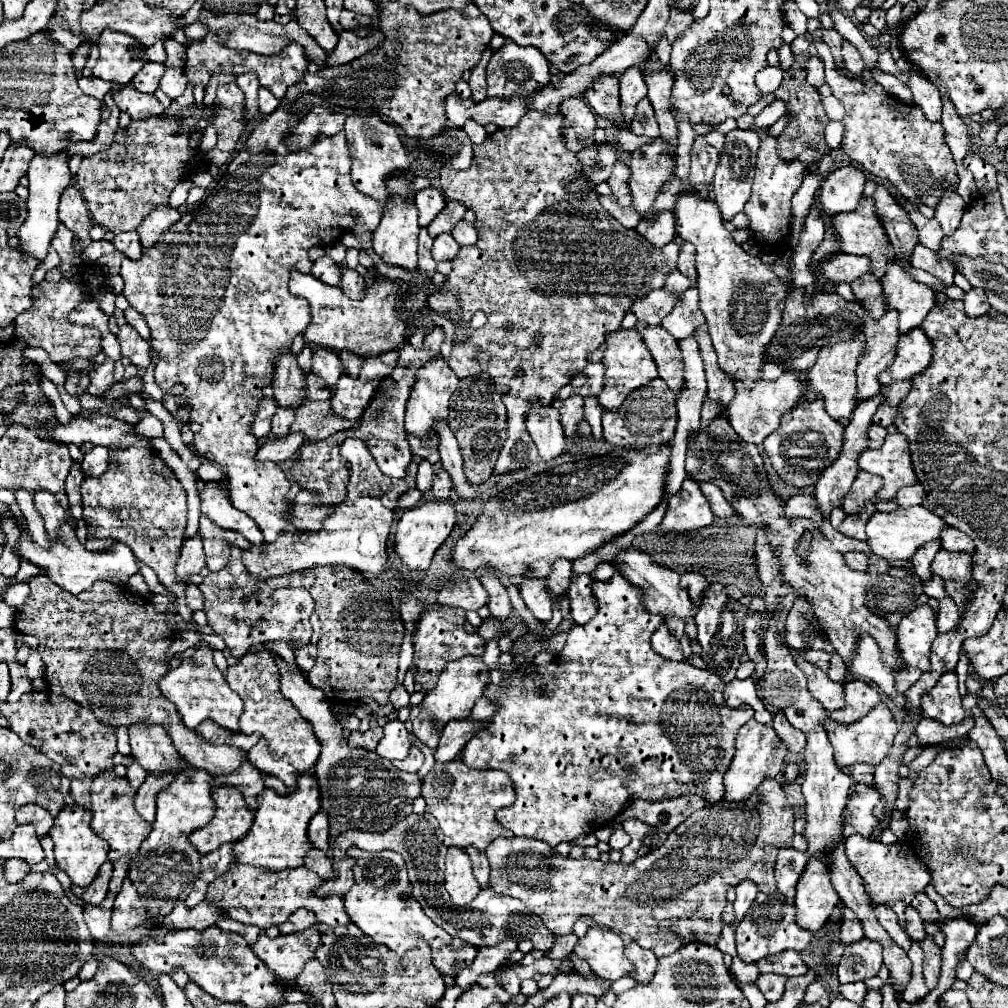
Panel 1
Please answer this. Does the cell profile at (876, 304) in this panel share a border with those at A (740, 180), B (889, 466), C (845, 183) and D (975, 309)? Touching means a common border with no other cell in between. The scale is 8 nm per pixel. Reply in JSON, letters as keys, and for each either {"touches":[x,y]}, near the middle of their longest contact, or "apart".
{"A":"apart","B":"apart","C":"apart","D":"apart"}

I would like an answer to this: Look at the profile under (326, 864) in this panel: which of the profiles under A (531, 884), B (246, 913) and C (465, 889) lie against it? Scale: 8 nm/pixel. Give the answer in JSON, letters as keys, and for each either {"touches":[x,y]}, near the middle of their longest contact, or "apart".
{"A":"apart","B":{"touches":[313,871]},"C":"apart"}

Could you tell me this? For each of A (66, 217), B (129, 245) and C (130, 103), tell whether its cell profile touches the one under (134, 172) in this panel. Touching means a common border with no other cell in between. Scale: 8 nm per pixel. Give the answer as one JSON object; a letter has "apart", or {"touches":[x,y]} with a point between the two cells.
{"A":{"touches":[85,202]},"B":{"touches":[125,231]},"C":{"touches":[147,117]}}

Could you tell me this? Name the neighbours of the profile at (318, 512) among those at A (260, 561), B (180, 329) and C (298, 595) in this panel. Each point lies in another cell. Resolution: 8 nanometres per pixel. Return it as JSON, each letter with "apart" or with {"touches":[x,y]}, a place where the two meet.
{"A":{"touches":[326,518]},"B":{"touches":[299,526]},"C":"apart"}

